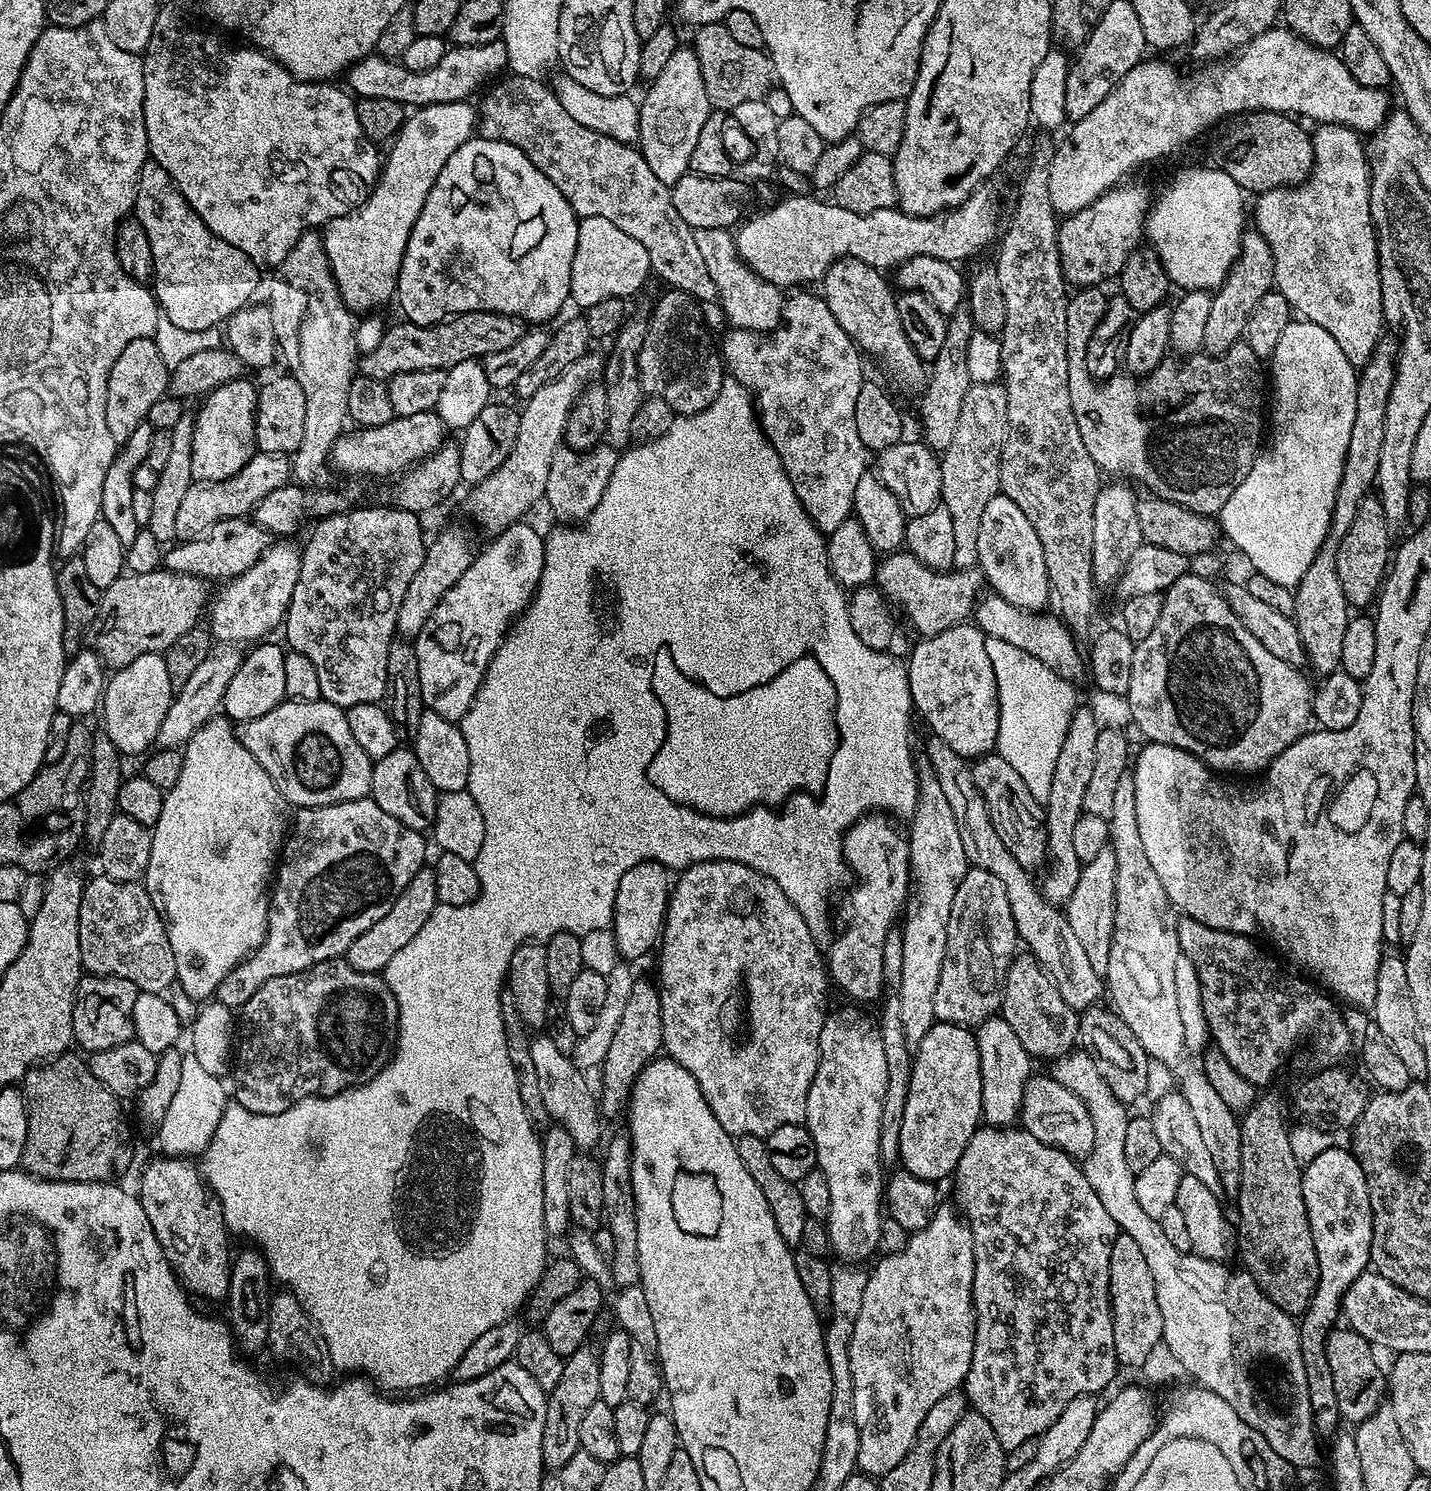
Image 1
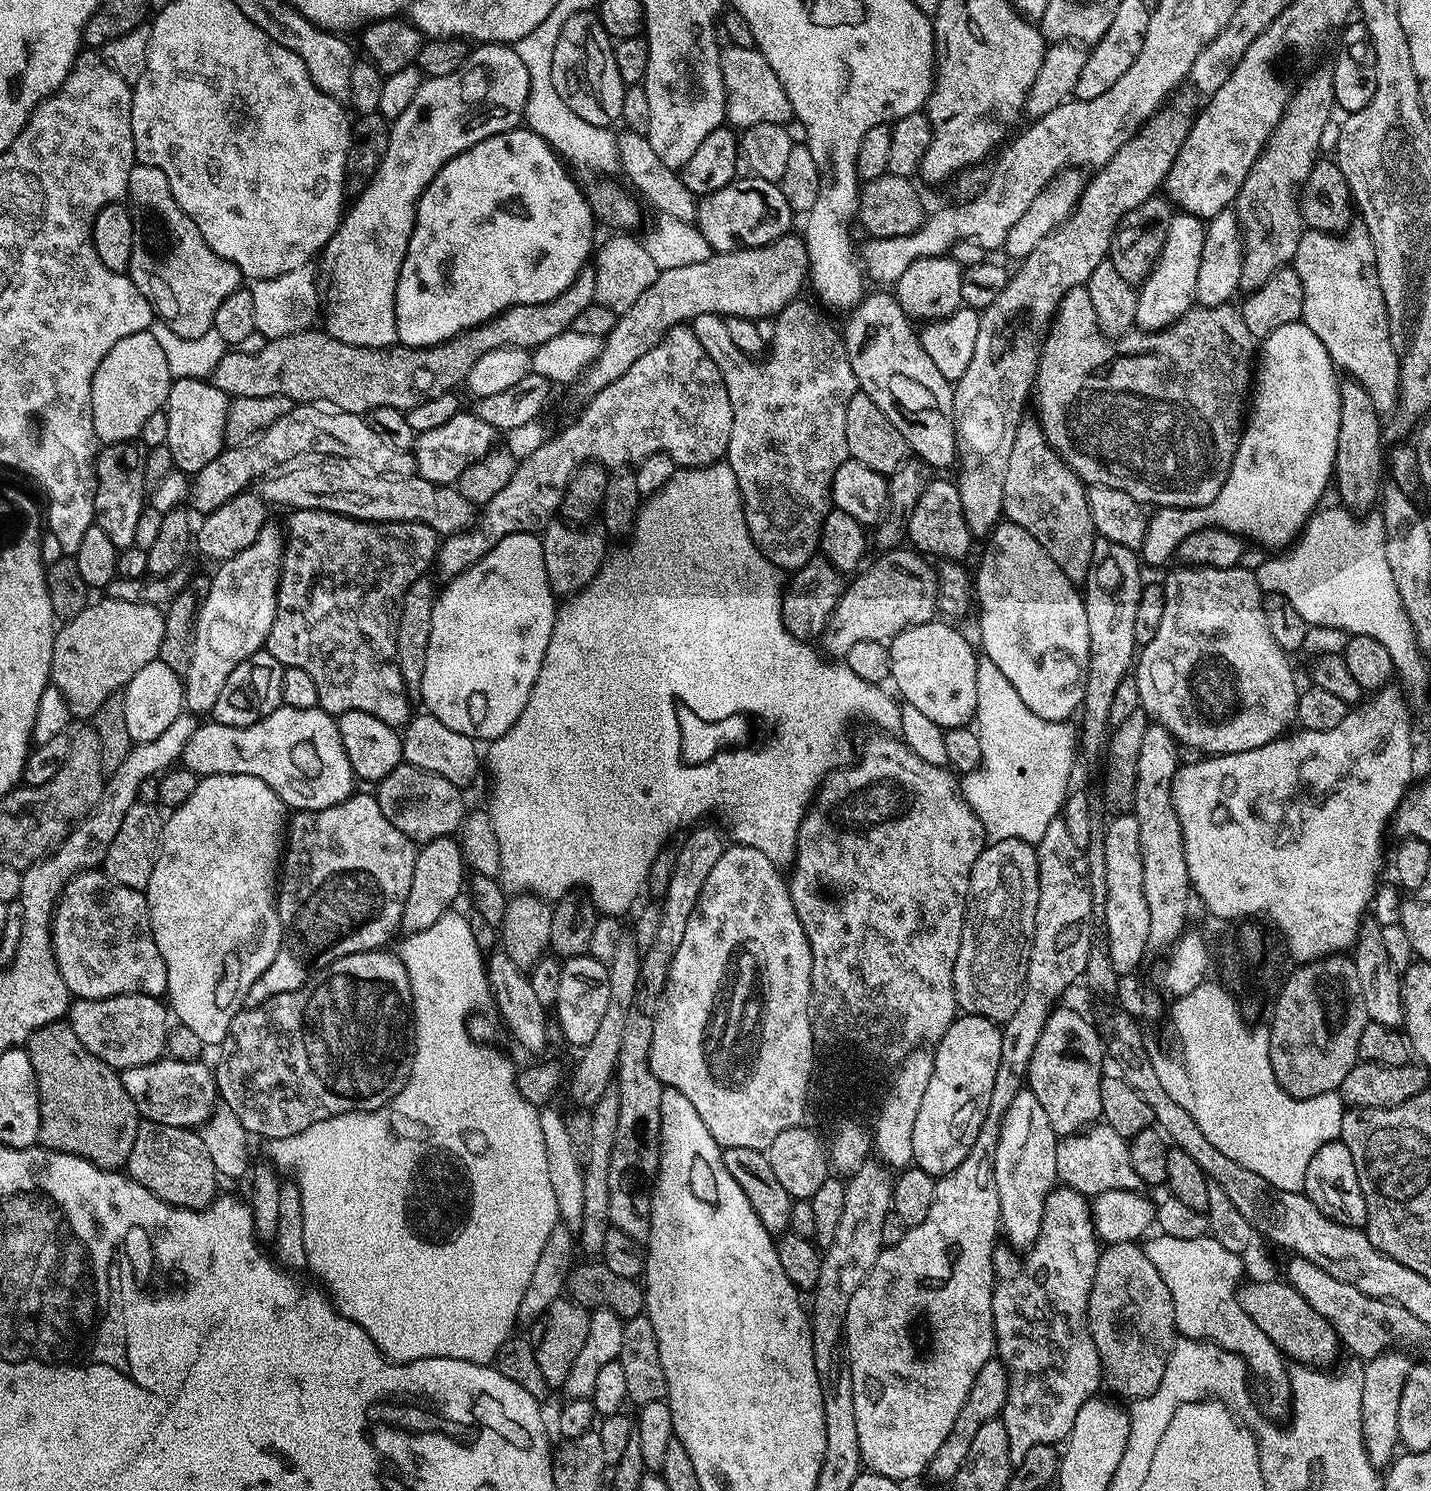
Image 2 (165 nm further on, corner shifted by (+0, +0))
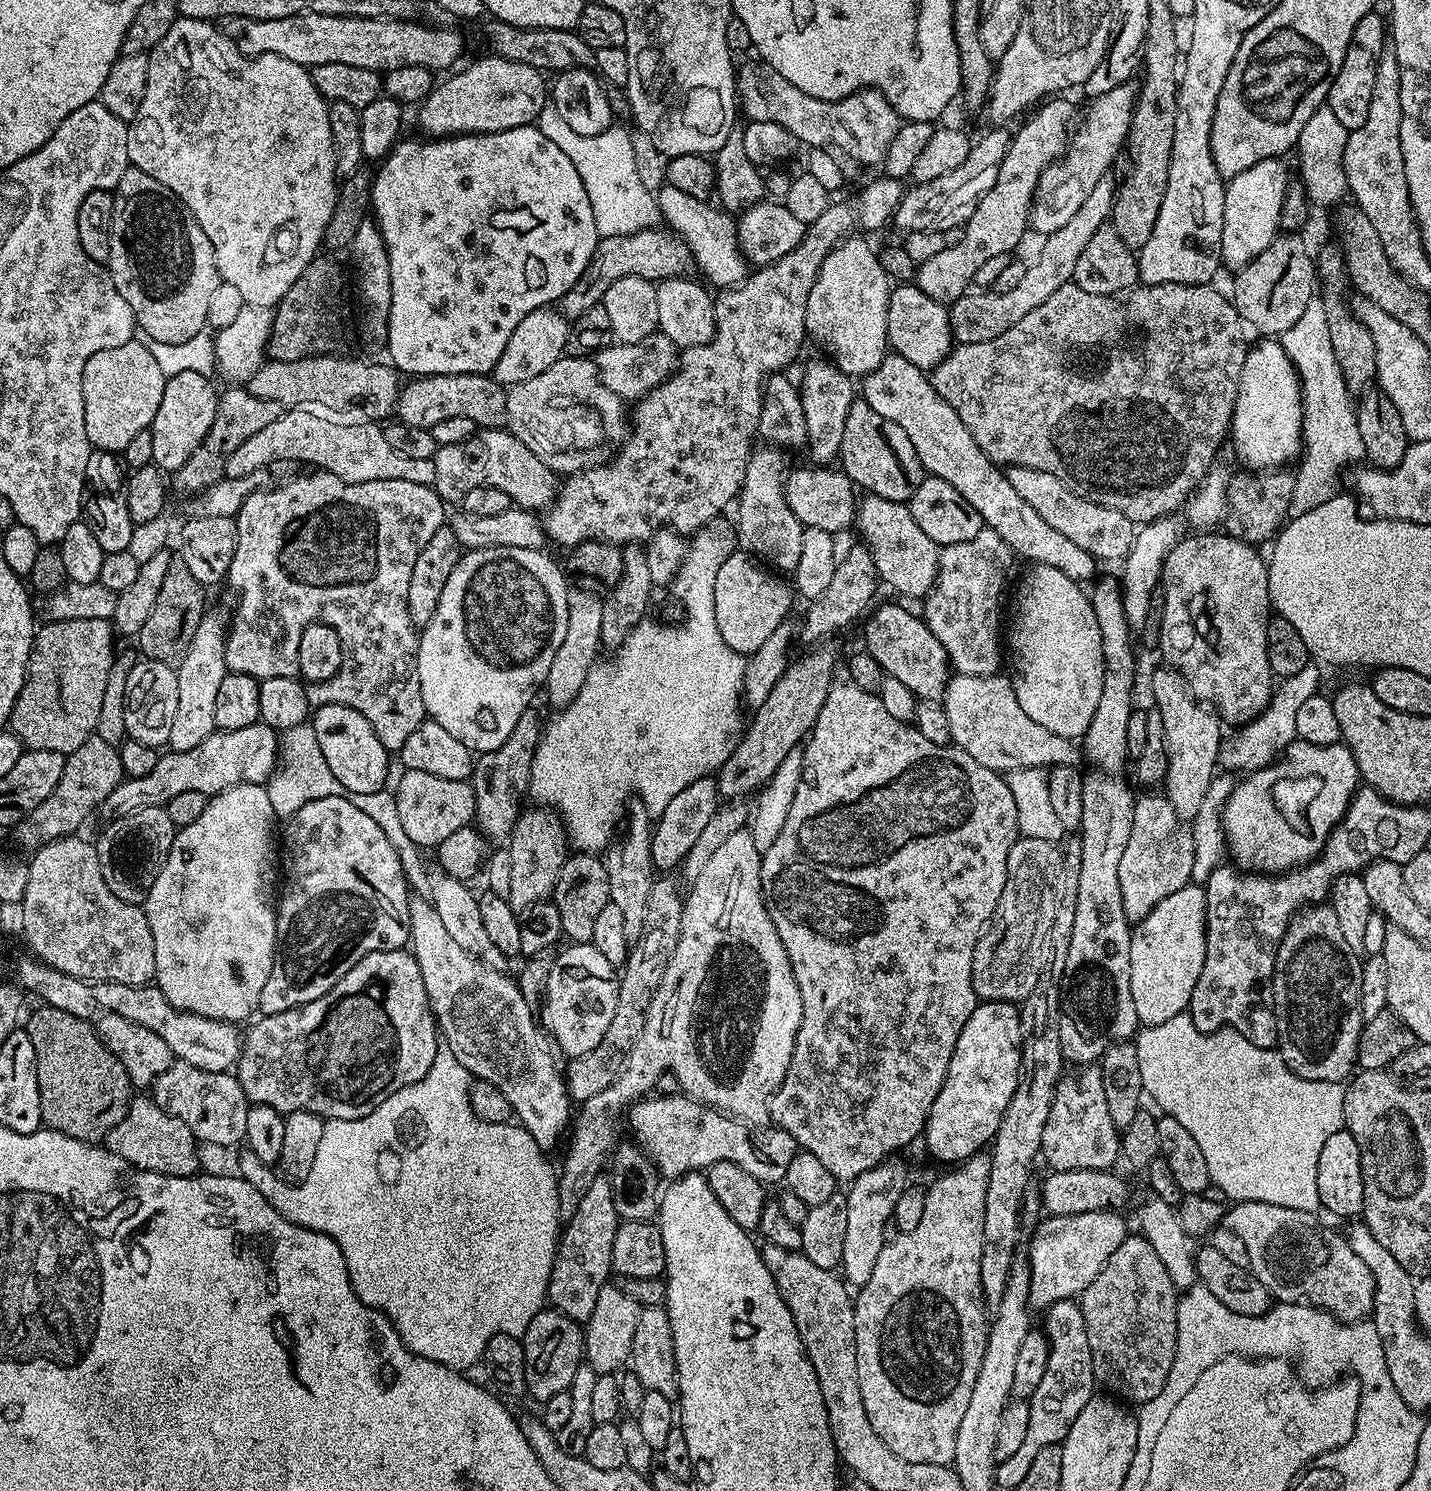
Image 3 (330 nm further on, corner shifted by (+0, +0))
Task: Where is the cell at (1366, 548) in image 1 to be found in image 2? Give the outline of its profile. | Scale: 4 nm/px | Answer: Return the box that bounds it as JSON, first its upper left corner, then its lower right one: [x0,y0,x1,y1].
[1334,378,1386,514]

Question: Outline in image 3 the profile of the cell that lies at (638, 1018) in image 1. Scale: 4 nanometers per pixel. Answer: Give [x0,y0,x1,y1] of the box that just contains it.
[546,1174,620,1322]

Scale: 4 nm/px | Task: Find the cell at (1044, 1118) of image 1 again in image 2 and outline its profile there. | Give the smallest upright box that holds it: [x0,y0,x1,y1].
[1056,1122,1142,1198]

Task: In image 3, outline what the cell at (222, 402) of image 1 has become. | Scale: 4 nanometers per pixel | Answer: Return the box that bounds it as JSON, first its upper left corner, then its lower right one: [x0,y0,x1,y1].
[150,370,218,474]

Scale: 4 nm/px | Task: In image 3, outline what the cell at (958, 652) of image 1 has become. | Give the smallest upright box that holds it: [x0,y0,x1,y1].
[863,604,950,700]

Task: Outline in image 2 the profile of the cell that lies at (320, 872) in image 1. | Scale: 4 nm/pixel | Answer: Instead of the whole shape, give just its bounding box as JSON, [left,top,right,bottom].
[244,794,418,1008]

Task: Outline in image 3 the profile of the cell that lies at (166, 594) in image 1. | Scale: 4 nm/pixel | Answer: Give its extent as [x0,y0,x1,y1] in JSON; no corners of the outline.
[11,618,118,752]

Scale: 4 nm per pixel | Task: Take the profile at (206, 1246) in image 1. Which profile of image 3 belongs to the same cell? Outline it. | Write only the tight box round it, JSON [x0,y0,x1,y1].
[106,1094,200,1176]

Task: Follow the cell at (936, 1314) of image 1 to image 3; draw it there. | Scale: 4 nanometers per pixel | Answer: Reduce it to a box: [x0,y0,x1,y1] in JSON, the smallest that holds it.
[854,1150,991,1465]

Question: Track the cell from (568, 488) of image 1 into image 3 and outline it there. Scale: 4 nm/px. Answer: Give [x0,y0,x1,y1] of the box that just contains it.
[542,586,602,706]

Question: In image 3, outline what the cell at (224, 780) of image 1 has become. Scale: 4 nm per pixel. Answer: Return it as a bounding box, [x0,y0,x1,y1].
[143,784,278,1022]

